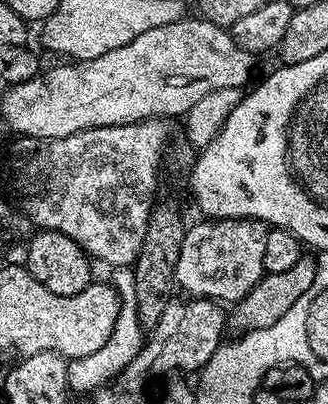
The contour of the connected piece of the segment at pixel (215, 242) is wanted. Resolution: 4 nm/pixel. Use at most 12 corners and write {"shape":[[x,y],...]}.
{"shape":[[202,219],[177,288],[237,303],[264,275],[261,221]]}

